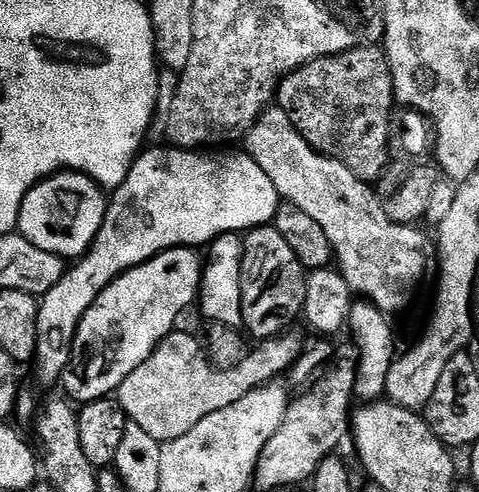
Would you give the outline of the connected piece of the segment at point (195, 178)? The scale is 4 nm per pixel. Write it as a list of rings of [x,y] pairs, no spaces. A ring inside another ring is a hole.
[[[147,148],[140,153],[139,157],[136,158],[135,162],[132,164],[131,170],[127,174],[127,179],[119,186],[114,187],[112,194],[115,195],[110,195],[107,211],[105,212],[105,220],[101,224],[101,228],[95,237],[95,243],[92,244],[90,250],[68,269],[60,282],[53,284],[53,288],[49,288],[49,292],[42,295],[39,311],[37,312],[37,352],[33,359],[33,367],[35,366],[35,370],[39,373],[39,378],[43,382],[58,383],[60,379],[62,379],[64,372],[67,370],[71,353],[73,352],[74,338],[77,336],[78,325],[81,324],[82,317],[85,316],[85,312],[89,310],[102,290],[111,282],[117,280],[123,273],[137,268],[138,265],[145,264],[150,258],[169,249],[177,249],[179,247],[203,248],[214,242],[215,239],[223,234],[246,232],[248,230],[254,230],[257,226],[266,226],[274,223],[275,213],[277,213],[281,205],[279,193],[277,192],[277,188],[273,188],[273,180],[269,180],[269,176],[265,176],[265,172],[261,169],[261,164],[257,164],[257,160],[253,160],[250,154],[246,152],[240,152],[240,154],[223,154],[227,152],[219,152],[216,153],[219,155],[214,158],[214,156],[211,155],[214,153],[211,152],[196,152],[194,150],[180,150],[178,148],[166,148],[167,150],[159,150],[163,148],[151,149],[155,150]]]

